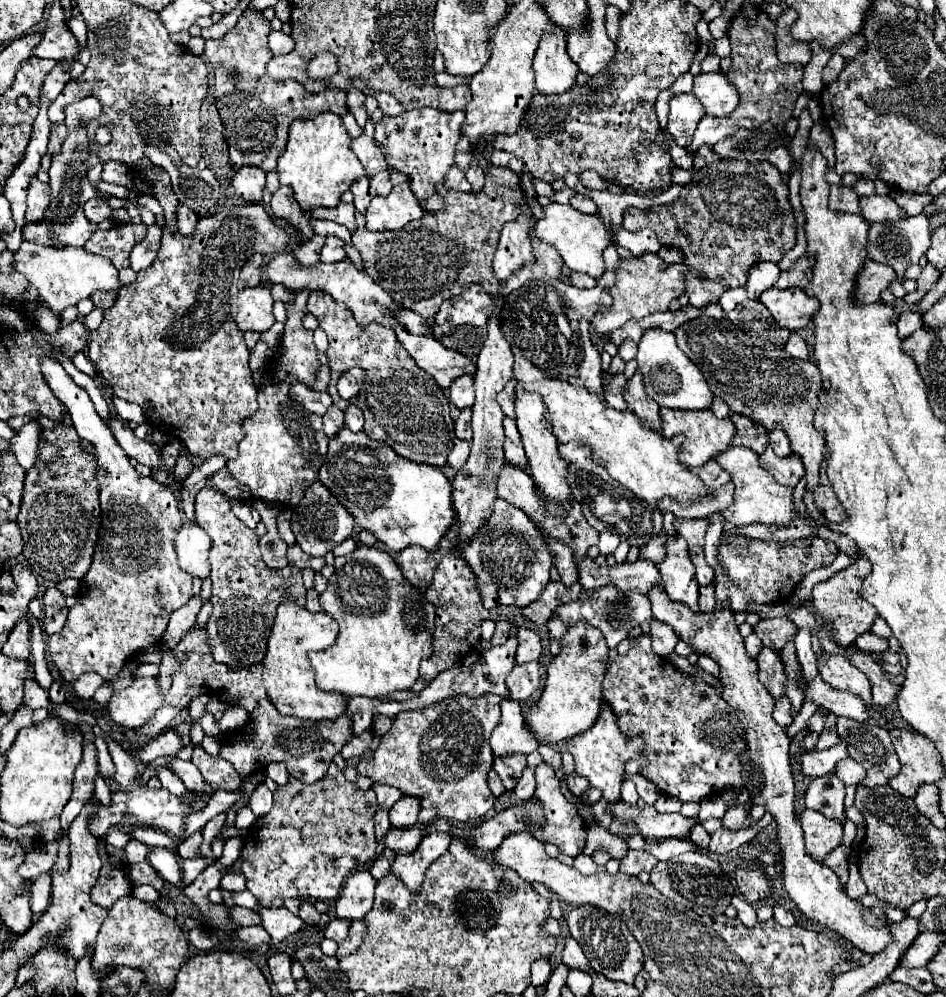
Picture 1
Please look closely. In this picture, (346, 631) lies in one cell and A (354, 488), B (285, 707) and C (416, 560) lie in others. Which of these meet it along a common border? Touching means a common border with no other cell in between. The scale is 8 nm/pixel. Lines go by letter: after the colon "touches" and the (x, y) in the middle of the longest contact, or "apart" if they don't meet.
A: touches (386, 549)
B: touches (324, 649)
C: touches (406, 577)

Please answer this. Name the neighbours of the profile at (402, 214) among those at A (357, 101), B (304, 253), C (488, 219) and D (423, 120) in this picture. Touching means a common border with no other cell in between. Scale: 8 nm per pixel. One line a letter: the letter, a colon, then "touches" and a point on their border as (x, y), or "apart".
A: apart
B: apart
C: touches (390, 230)
D: touches (413, 192)

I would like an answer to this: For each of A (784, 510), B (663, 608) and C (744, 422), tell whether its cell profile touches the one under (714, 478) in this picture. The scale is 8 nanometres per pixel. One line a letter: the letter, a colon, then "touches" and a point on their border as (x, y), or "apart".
A: touches (722, 468)
B: apart
C: apart

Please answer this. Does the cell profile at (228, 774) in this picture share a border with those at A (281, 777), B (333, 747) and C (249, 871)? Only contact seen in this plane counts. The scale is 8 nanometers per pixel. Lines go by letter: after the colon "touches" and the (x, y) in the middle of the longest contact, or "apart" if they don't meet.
A: apart
B: touches (231, 765)
C: apart

